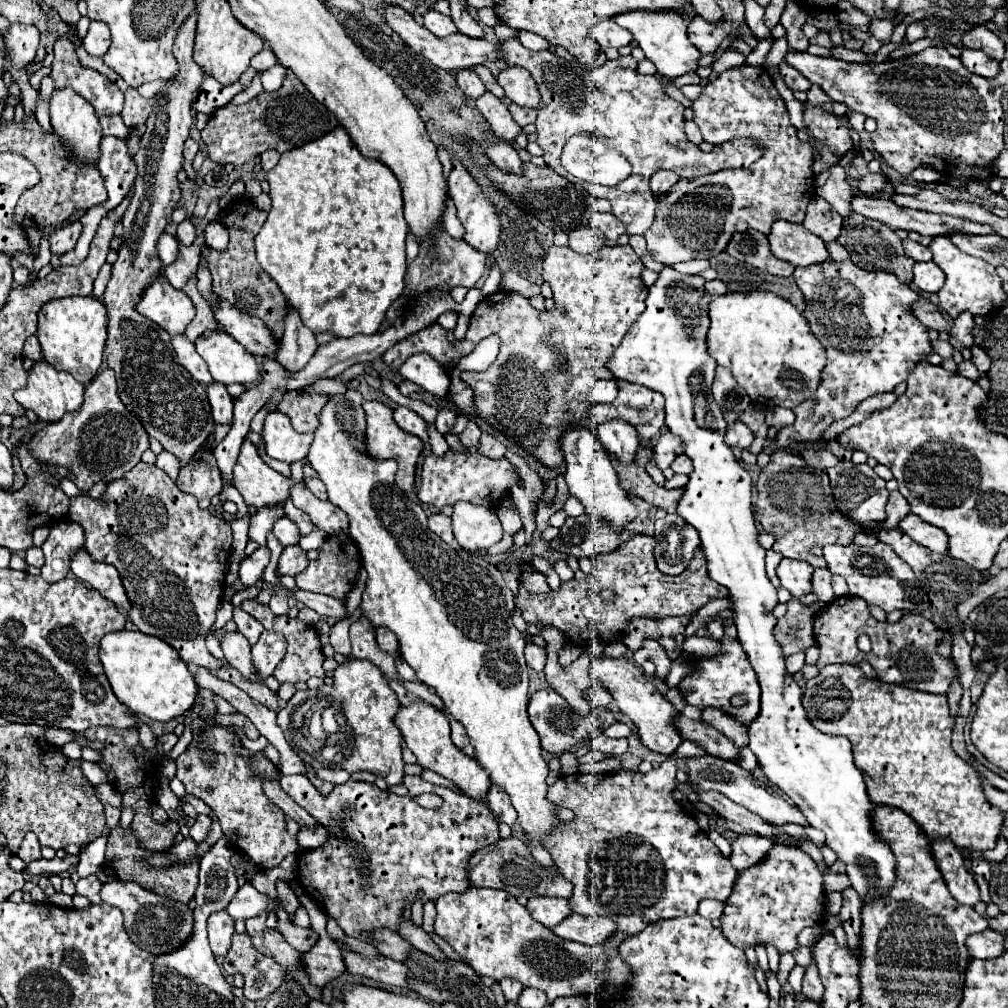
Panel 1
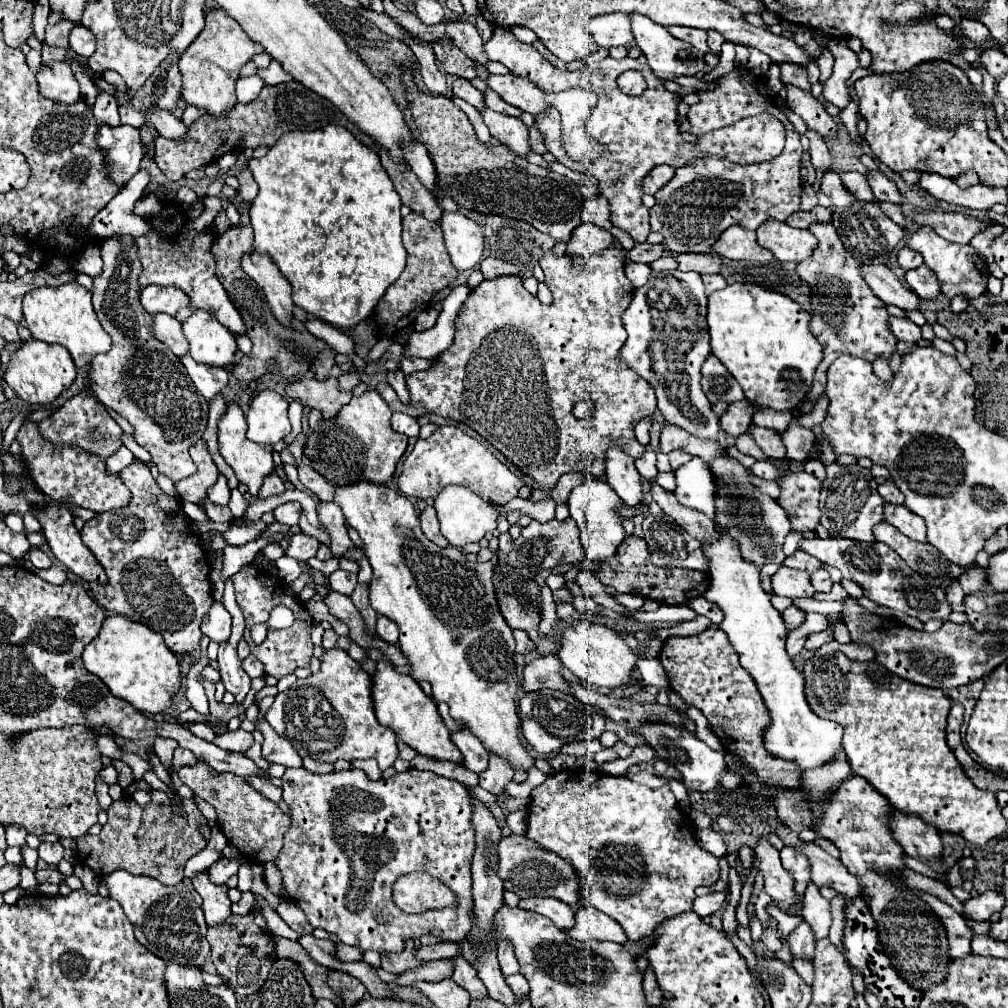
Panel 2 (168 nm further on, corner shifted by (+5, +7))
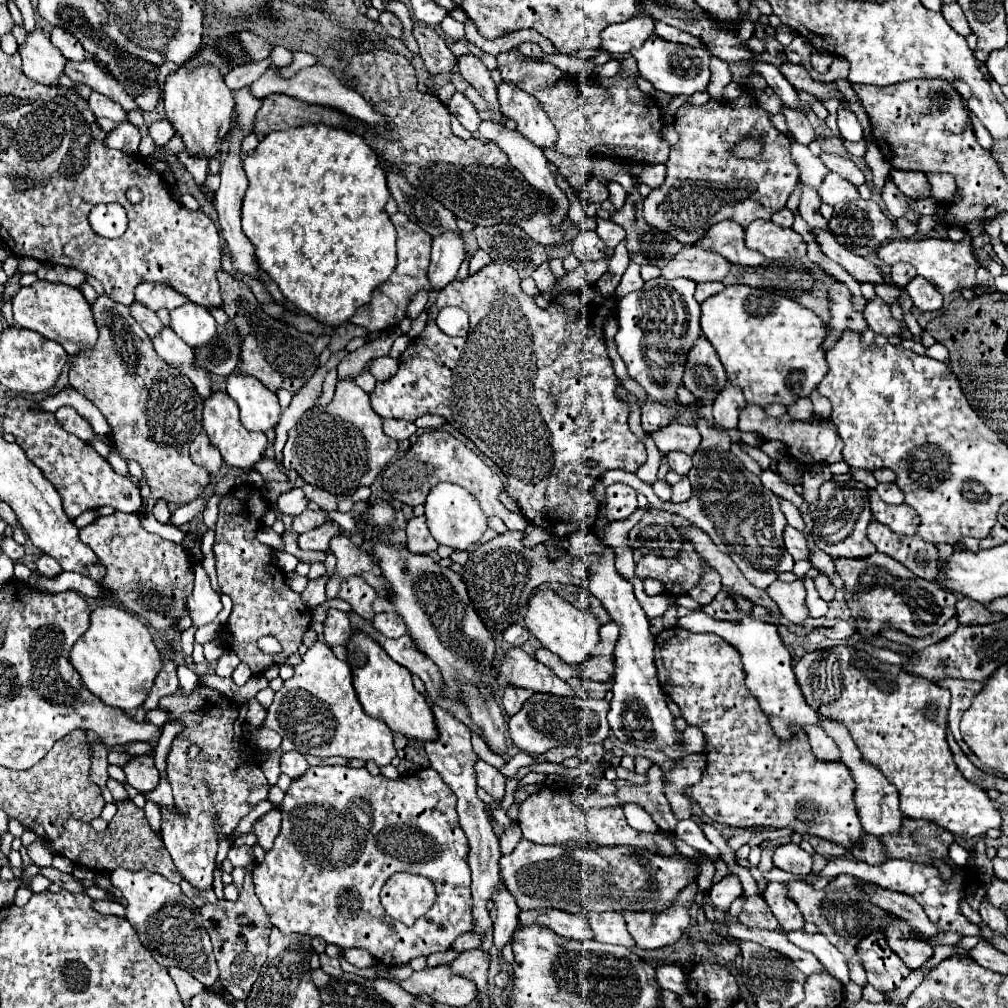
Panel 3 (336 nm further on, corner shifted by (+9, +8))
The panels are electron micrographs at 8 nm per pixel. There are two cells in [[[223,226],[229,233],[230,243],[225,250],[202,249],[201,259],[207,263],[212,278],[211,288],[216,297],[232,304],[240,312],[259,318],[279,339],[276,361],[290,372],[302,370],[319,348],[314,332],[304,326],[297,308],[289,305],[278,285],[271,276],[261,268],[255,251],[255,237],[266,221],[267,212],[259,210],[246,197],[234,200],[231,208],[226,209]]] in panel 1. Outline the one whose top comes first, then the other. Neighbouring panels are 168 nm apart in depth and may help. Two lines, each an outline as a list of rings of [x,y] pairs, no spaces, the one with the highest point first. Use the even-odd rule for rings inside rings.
[[[246,197],[234,200],[231,208],[226,209],[223,226],[229,233],[230,243],[225,250],[214,250],[210,247],[202,249],[201,259],[207,263],[212,278],[211,288],[216,297],[232,304],[240,312],[259,318],[273,333],[273,337],[281,338],[284,330],[284,316],[287,302],[278,285],[271,276],[261,268],[255,251],[255,237],[266,221],[267,212],[259,210]]]
[[[288,305],[283,335],[279,338],[276,361],[290,372],[302,370],[319,348],[314,332],[304,326],[297,308]]]

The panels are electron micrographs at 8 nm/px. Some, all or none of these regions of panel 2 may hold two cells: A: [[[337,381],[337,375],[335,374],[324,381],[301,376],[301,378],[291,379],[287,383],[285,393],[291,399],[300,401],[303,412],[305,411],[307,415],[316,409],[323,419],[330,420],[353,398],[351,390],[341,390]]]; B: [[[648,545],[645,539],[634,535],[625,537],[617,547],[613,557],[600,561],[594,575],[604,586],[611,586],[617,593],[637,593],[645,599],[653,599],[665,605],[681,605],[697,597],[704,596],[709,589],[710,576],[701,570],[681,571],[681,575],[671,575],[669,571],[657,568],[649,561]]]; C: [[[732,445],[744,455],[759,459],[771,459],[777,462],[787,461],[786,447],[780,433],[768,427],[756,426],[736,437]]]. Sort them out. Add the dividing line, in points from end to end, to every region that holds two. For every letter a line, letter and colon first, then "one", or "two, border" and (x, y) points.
A: one
B: one
C: two, border (750, 430), (749, 432), (754, 442), (766, 457)

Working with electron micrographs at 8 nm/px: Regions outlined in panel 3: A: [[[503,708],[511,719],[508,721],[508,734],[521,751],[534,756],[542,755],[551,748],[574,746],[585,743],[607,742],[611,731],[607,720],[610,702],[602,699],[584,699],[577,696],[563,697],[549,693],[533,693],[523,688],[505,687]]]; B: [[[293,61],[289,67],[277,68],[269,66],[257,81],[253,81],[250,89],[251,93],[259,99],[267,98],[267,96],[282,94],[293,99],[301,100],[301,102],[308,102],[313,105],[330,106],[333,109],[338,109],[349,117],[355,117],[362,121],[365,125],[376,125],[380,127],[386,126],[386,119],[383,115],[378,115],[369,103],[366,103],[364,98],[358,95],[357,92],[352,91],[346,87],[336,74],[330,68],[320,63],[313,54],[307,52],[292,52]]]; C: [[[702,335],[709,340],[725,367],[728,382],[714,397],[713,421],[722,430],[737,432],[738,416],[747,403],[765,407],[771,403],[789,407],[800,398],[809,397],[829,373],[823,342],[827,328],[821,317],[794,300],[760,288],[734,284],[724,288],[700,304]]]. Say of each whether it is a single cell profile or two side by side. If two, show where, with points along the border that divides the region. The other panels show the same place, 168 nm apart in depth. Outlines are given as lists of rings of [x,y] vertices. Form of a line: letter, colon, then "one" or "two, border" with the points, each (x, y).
A: two, border (534, 693), (522, 705), (512, 717)
B: two, border (319, 63), (299, 69), (289, 77), (282, 76), (277, 70)
C: two, border (728, 382), (730, 381), (735, 384), (741, 390), (747, 402)

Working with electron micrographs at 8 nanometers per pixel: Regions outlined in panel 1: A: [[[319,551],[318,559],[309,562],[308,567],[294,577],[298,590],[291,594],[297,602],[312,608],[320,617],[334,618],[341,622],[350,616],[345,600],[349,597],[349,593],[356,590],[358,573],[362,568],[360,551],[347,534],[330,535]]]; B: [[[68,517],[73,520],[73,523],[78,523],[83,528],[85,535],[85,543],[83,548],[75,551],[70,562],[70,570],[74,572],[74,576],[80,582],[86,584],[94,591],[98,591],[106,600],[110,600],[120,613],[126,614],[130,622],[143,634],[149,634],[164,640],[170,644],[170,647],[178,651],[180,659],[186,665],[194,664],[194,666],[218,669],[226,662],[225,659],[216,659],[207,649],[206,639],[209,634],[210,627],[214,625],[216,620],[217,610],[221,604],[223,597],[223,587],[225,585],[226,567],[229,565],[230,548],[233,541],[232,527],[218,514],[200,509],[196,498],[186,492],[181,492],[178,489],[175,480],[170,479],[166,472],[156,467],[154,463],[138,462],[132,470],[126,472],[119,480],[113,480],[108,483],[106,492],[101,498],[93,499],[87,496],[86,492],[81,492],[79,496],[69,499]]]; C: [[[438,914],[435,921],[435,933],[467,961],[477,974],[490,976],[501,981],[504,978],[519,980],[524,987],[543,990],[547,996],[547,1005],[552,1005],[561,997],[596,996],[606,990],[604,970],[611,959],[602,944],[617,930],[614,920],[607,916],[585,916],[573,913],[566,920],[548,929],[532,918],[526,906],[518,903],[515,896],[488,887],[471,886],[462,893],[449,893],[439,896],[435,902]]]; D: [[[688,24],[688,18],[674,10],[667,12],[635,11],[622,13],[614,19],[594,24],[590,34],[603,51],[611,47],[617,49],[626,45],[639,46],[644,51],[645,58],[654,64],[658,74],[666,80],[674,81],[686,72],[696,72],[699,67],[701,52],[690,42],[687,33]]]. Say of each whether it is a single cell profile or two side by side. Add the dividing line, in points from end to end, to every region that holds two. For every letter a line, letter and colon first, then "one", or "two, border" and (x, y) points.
A: two, border (298, 589), (325, 593), (344, 603)
B: two, border (84, 546), (94, 560), (109, 563), (119, 573), (130, 605), (126, 614)
C: two, border (551, 928), (559, 937), (564, 939), (601, 946)
D: two, border (613, 20), (630, 32), (634, 44)

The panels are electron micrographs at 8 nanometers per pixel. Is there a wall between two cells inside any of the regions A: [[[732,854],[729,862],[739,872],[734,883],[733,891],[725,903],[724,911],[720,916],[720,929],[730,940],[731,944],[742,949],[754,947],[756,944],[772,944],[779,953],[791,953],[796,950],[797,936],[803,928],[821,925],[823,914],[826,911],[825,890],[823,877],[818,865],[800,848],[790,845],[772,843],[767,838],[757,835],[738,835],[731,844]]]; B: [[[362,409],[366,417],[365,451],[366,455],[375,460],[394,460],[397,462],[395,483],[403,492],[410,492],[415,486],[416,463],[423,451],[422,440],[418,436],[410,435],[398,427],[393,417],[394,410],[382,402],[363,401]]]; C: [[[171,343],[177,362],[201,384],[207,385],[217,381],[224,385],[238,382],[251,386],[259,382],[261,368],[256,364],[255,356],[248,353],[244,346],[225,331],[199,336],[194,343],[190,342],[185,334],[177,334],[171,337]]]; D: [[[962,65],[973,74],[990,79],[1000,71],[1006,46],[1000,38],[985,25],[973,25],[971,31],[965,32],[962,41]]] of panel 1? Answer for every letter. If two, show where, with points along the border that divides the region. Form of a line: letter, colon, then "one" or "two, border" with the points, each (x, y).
A: two, border (773, 843), (764, 859), (747, 869), (743, 869), (739, 873)
B: one
C: two, border (194, 343), (195, 350), (206, 364), (213, 380)
D: two, border (965, 48), (978, 49), (1000, 62)

